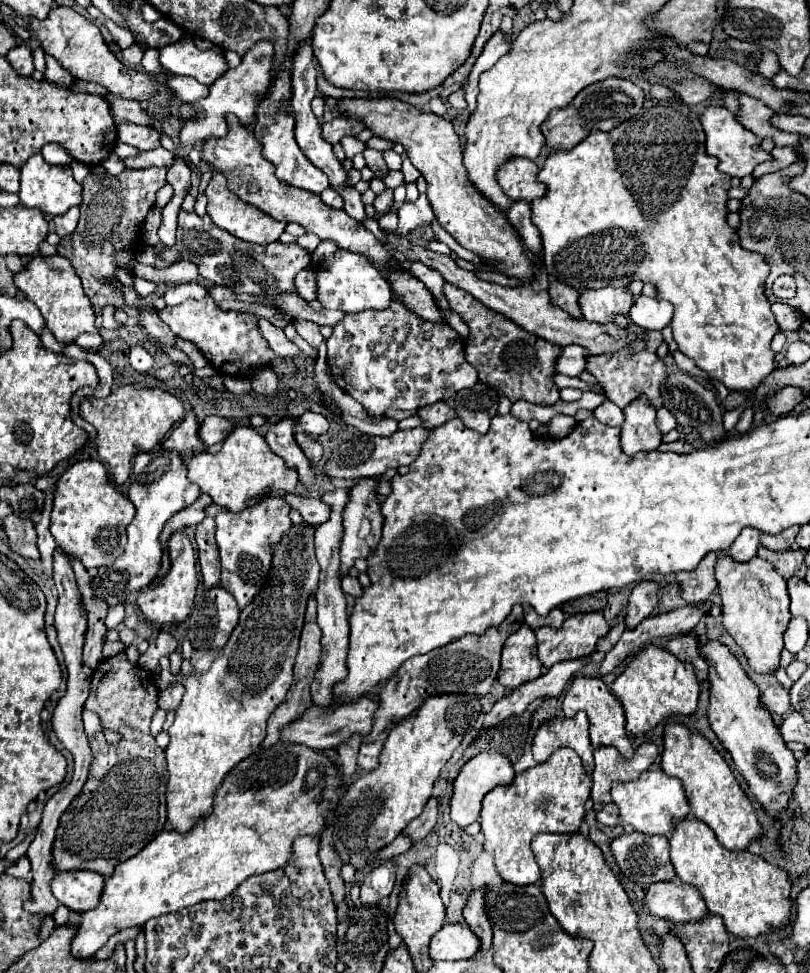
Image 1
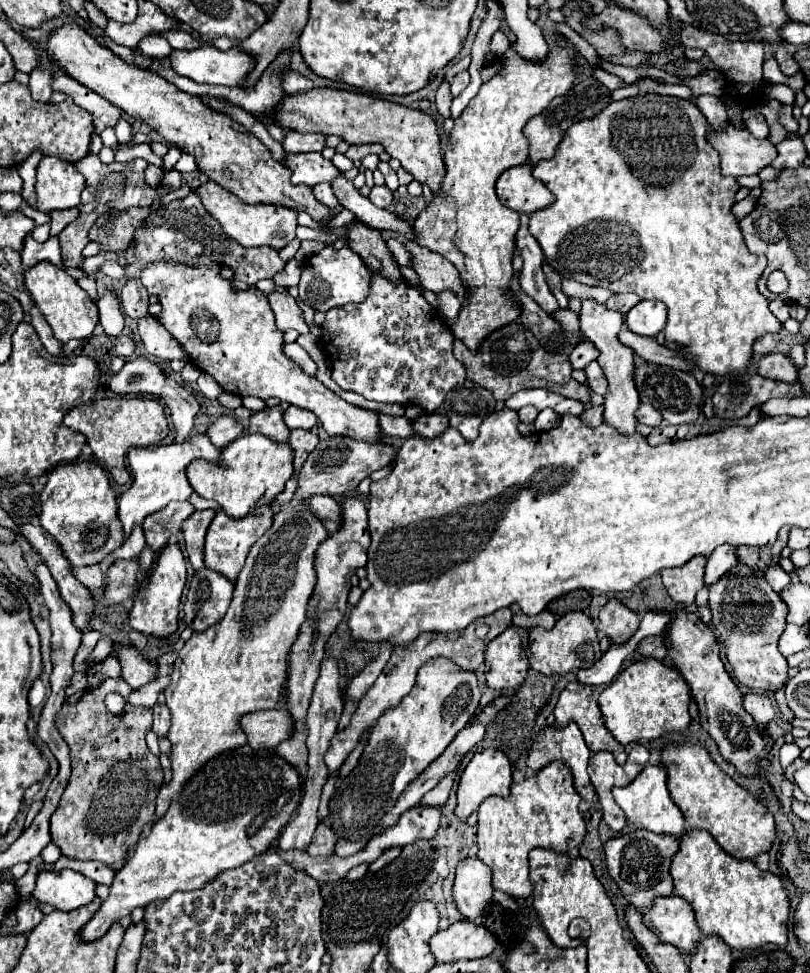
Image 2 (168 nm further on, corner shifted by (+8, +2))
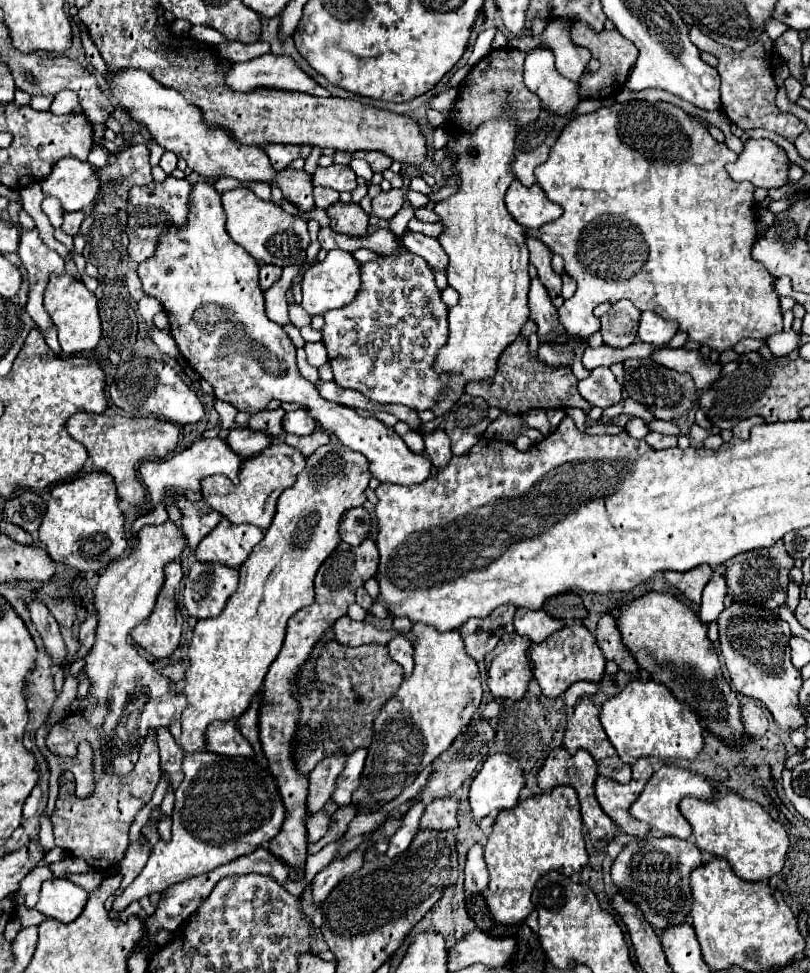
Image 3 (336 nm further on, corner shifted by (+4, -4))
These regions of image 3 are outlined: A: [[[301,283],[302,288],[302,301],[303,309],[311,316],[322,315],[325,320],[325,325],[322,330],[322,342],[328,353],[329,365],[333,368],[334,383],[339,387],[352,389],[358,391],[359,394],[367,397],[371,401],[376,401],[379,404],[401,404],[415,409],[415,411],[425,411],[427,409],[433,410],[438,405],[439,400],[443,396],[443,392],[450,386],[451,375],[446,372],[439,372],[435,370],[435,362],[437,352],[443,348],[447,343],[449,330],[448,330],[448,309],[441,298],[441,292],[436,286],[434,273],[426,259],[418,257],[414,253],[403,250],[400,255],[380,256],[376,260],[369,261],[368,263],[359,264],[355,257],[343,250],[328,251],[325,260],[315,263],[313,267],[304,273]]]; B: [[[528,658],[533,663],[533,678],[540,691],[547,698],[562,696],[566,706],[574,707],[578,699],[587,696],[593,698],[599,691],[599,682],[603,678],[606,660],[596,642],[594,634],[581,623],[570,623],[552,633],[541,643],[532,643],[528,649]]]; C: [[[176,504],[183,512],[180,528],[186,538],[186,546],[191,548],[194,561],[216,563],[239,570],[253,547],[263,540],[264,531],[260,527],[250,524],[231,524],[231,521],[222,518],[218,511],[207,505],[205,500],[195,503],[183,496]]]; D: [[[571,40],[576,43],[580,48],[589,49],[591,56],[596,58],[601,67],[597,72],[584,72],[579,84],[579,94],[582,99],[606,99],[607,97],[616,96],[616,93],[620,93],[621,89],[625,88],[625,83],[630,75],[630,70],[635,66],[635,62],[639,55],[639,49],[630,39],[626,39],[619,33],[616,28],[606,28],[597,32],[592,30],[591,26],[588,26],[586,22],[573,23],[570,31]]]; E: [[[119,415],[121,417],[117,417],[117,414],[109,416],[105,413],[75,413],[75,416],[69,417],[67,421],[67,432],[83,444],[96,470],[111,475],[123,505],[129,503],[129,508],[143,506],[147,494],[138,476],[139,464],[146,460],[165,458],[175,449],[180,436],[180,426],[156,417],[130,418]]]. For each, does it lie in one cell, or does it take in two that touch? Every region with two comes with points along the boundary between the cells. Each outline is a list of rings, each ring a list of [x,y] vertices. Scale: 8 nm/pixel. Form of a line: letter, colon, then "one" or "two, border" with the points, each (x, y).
A: two, border (361, 265), (360, 287), (355, 296), (343, 306), (331, 308), (322, 315)
B: two, border (598, 682), (580, 679), (563, 696)
C: two, border (222, 518), (198, 543), (193, 554)
D: one
E: one

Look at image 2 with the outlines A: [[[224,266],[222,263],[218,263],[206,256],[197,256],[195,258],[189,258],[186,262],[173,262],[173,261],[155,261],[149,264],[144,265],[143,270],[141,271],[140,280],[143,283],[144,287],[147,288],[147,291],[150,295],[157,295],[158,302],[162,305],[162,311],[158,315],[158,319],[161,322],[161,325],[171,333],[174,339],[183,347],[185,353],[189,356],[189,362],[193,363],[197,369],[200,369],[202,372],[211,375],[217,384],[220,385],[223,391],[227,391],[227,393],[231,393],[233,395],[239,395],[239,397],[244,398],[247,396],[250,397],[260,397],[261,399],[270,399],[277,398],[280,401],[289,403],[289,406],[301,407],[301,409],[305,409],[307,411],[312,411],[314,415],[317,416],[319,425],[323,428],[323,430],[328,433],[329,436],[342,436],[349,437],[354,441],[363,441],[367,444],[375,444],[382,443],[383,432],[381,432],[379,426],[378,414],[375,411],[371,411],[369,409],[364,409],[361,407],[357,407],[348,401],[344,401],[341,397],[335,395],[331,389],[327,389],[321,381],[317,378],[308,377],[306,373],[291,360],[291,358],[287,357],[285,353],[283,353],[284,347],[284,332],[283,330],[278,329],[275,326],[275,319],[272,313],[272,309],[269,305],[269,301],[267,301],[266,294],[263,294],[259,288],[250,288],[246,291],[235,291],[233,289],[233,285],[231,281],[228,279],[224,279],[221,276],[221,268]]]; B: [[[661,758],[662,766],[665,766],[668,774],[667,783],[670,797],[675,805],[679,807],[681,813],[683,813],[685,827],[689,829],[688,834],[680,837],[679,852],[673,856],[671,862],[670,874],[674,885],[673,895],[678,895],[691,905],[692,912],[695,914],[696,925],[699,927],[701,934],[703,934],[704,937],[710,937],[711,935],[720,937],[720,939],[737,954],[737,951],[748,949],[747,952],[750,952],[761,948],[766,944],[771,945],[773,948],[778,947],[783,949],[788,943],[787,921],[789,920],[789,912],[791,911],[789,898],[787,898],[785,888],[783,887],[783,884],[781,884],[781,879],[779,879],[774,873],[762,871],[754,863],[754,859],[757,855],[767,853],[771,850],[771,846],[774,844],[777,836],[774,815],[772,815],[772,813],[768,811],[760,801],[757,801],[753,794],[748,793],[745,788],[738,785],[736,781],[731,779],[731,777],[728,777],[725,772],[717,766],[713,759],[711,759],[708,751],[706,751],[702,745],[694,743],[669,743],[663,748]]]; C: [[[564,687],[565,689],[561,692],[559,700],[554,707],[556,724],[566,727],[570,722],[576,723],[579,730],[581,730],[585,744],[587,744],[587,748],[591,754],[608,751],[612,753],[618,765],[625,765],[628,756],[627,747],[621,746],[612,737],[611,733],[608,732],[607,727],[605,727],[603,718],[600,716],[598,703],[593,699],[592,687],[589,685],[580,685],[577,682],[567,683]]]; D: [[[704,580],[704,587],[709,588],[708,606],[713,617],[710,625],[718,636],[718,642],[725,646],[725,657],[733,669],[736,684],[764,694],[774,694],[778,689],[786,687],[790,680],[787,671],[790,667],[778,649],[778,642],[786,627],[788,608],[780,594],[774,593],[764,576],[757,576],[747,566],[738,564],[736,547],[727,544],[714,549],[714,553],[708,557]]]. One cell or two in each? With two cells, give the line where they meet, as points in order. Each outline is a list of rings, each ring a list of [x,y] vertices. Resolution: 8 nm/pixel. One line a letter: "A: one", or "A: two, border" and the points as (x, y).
A: one
B: two, border (689, 831), (691, 829), (706, 830), (734, 858), (753, 861)
C: one
D: two, border (737, 565), (729, 569), (708, 587)

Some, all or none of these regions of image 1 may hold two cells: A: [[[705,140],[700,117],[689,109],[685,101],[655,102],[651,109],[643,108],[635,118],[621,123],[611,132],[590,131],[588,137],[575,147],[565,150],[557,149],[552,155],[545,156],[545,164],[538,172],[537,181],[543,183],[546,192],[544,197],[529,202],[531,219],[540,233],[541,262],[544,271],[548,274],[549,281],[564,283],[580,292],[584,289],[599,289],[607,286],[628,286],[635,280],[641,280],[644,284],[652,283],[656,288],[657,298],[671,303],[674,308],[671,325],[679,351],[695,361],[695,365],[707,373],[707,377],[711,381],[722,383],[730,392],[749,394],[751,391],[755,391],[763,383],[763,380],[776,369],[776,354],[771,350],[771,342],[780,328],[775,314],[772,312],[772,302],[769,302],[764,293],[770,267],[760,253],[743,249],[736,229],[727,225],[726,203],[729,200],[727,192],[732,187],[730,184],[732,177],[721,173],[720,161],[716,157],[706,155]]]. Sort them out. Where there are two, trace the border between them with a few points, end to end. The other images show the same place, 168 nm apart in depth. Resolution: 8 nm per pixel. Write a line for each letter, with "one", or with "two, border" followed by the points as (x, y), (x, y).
A: one

